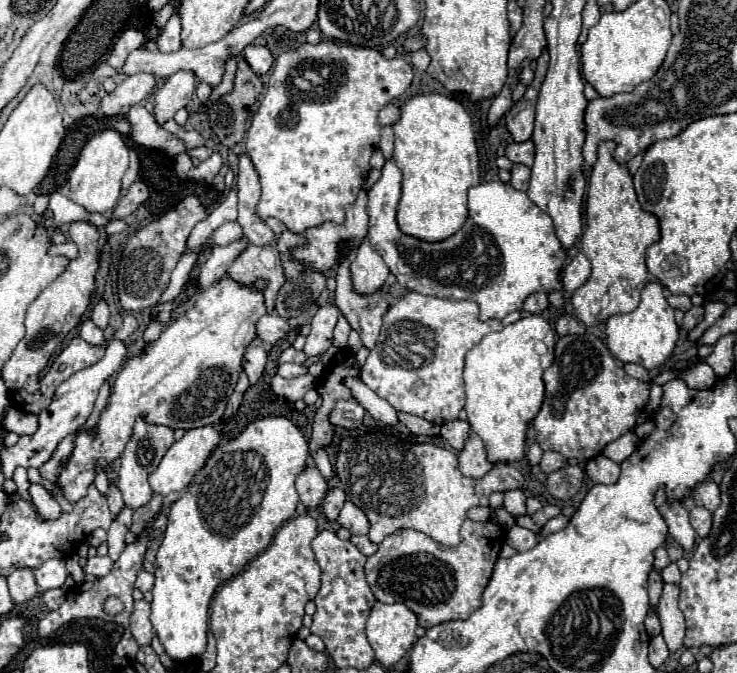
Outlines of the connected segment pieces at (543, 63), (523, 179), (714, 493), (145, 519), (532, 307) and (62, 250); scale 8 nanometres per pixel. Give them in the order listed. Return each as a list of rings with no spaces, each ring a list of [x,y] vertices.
[[[543,49],[541,57],[537,59],[533,83],[527,87],[523,99],[519,103],[515,103],[513,109],[507,113],[507,129],[511,131],[511,135],[517,143],[531,139],[533,119],[535,119],[535,103],[537,103],[537,95],[539,95],[541,83],[547,73],[547,65],[549,65],[549,53],[547,53],[547,49]]]
[[[515,163],[513,165],[513,169],[511,169],[511,185],[515,187],[515,189],[519,189],[519,191],[527,191],[529,189],[529,169],[527,167],[523,167],[523,165],[519,165],[519,163]]]
[[[705,481],[693,491],[693,499],[695,499],[695,505],[701,505],[701,507],[707,507],[709,511],[715,511],[721,503],[719,487],[713,481]]]
[[[153,495],[149,503],[145,503],[145,505],[139,507],[139,509],[135,509],[131,531],[133,531],[135,535],[139,535],[139,533],[143,531],[143,527],[145,527],[149,521],[153,521],[153,517],[159,513],[161,505],[163,505],[163,497],[161,497],[161,495]]]
[[[533,293],[533,295],[529,295],[525,299],[525,305],[523,305],[523,309],[527,313],[541,313],[547,307],[549,307],[549,301],[547,301],[547,295],[545,293]]]
[[[69,239],[67,243],[52,244],[49,247],[49,254],[65,255],[65,257],[69,257],[69,259],[75,259],[75,257],[77,257],[77,247],[75,247],[75,243]]]

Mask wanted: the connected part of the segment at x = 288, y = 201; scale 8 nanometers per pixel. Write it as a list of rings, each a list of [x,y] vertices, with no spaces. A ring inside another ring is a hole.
[[[321,39],[317,45],[303,43],[297,49],[277,55],[275,67],[269,75],[267,93],[247,131],[247,155],[251,157],[261,181],[261,201],[257,213],[261,219],[277,217],[287,229],[303,233],[327,221],[343,223],[345,207],[355,203],[367,175],[369,157],[379,147],[381,125],[377,125],[379,111],[403,95],[413,79],[413,67],[401,57],[383,59],[379,51],[367,47],[353,47],[347,43]]]

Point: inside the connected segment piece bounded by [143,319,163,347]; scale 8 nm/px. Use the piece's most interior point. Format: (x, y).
(153, 329)

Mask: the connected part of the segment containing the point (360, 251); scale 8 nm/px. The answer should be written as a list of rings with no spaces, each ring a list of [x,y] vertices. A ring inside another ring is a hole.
[[[367,237],[355,249],[355,255],[351,259],[351,273],[355,291],[363,295],[375,293],[389,275],[389,267],[383,263],[383,257],[369,245]]]

